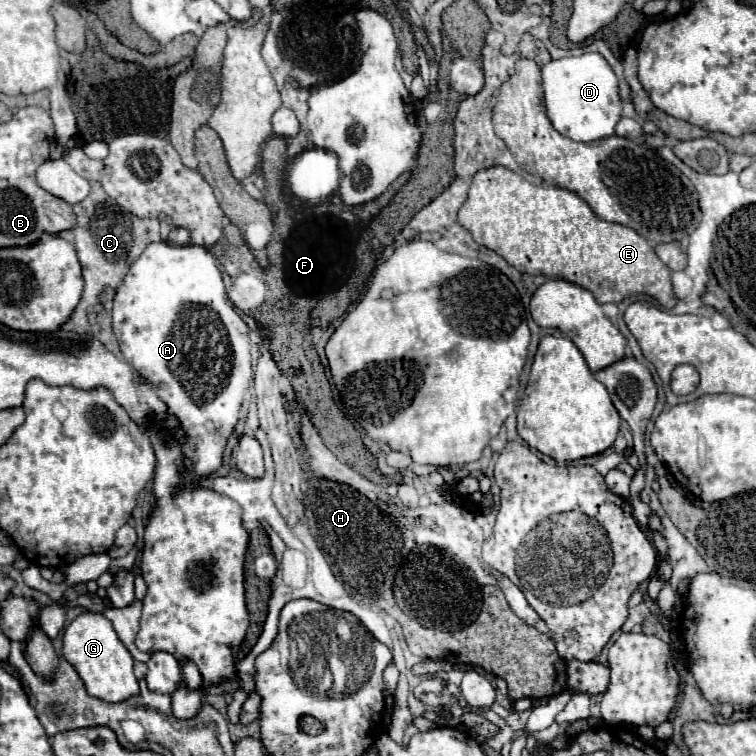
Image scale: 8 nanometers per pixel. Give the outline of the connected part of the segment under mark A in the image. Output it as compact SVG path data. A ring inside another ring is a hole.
M152 242L130 266L122 286L116 290L112 314L124 360L130 366L136 366L150 382L164 384L160 398L164 398L168 410L180 418L180 426L184 426L184 432L188 434L188 442L182 446L184 456L192 462L196 474L210 476L222 466L226 440L234 432L240 404L252 382L248 326L228 300L214 256L208 248L196 244L170 246L166 242Z

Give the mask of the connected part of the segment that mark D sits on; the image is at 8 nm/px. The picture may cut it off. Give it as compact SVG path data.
M590 52L550 60L546 66L542 66L542 82L548 120L560 134L576 142L592 142L614 134L614 126L622 112L618 80L610 64L600 54Z

